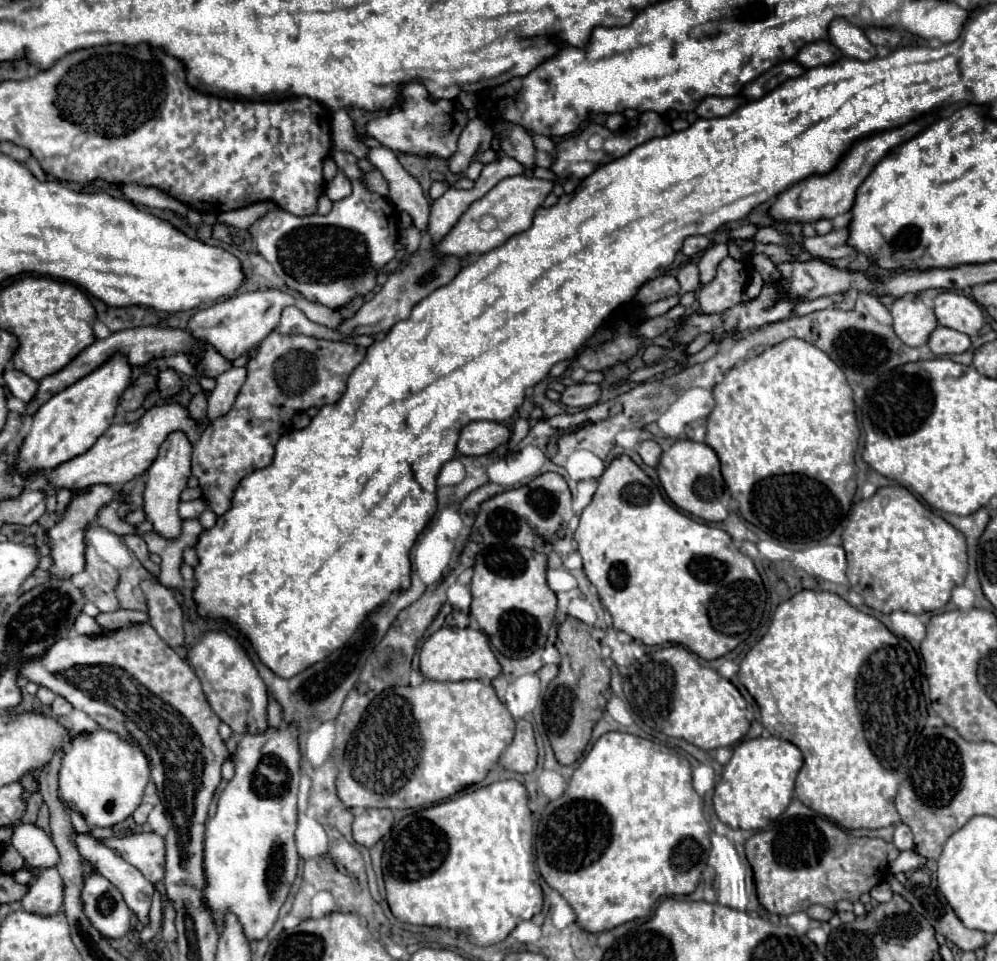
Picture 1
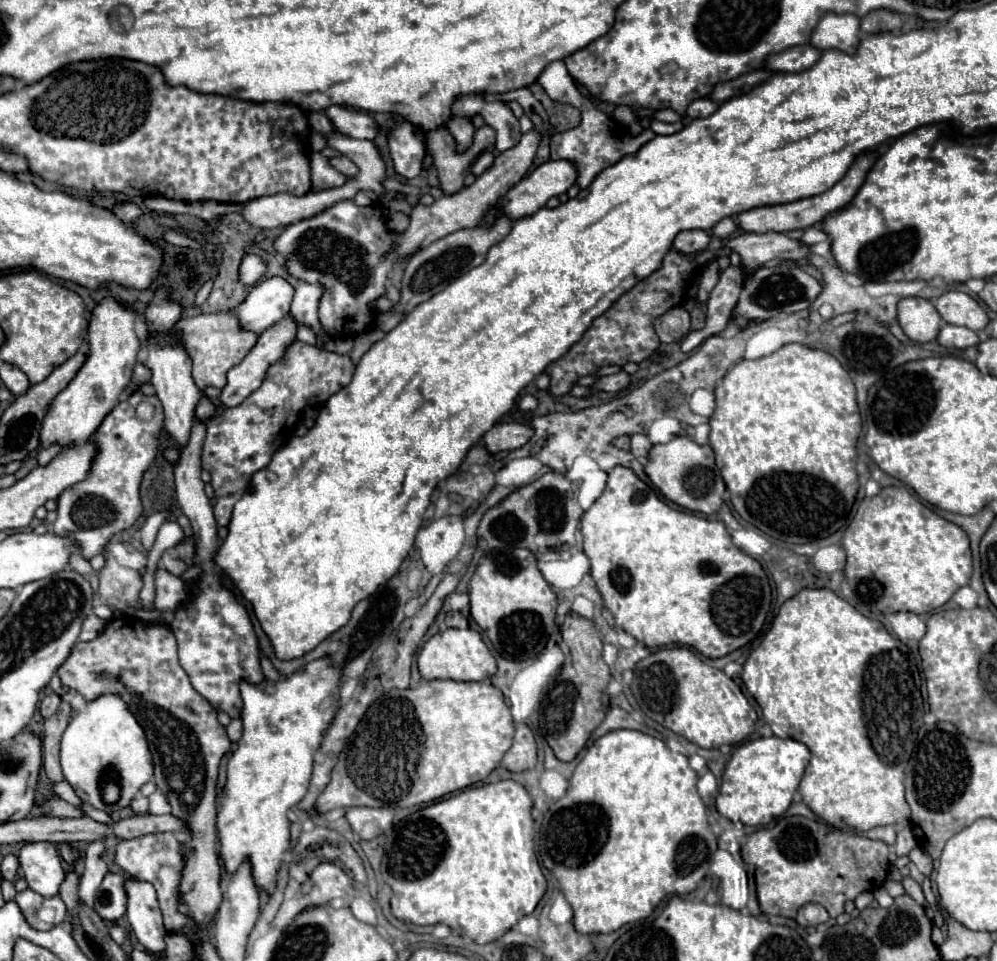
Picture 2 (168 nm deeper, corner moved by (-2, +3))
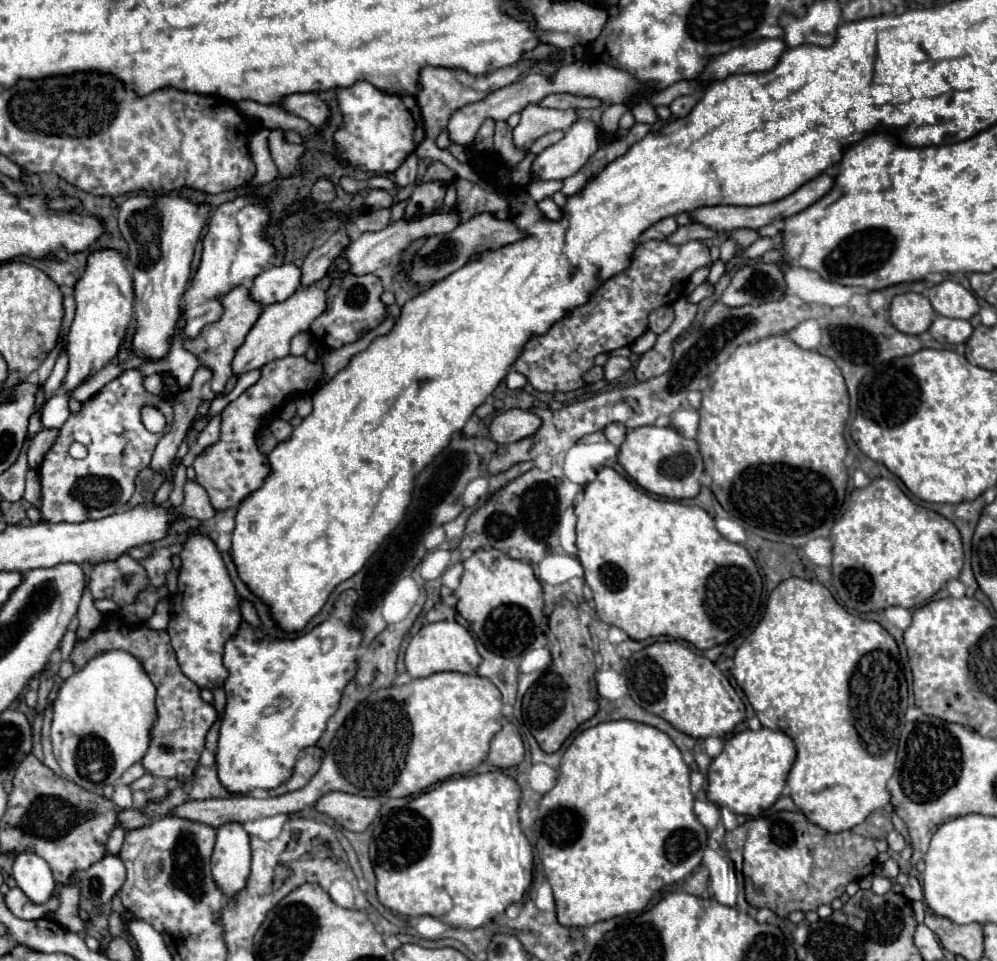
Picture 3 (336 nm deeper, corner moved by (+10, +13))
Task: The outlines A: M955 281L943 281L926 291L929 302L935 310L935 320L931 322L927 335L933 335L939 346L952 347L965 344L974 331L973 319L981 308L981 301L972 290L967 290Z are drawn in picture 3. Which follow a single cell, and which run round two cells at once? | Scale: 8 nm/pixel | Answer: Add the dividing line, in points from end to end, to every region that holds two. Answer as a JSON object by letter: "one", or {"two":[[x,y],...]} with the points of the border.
{"A":{"two":[[937,315],[965,318],[972,321]]}}

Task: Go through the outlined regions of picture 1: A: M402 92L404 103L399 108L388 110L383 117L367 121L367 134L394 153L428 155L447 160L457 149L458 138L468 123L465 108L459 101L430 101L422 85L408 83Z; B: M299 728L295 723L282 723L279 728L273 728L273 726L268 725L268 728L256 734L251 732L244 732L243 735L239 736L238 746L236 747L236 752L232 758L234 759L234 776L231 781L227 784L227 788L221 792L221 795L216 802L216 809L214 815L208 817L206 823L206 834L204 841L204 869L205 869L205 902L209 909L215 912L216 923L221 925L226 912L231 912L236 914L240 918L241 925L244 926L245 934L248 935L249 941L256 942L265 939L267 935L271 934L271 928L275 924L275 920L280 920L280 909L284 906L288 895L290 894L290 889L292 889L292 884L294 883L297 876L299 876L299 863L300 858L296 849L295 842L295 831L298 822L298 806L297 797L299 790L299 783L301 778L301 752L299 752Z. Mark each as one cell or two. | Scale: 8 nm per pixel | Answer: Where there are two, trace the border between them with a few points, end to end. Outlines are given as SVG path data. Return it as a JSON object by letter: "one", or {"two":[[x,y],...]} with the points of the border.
{"A":"one","B":"one"}

